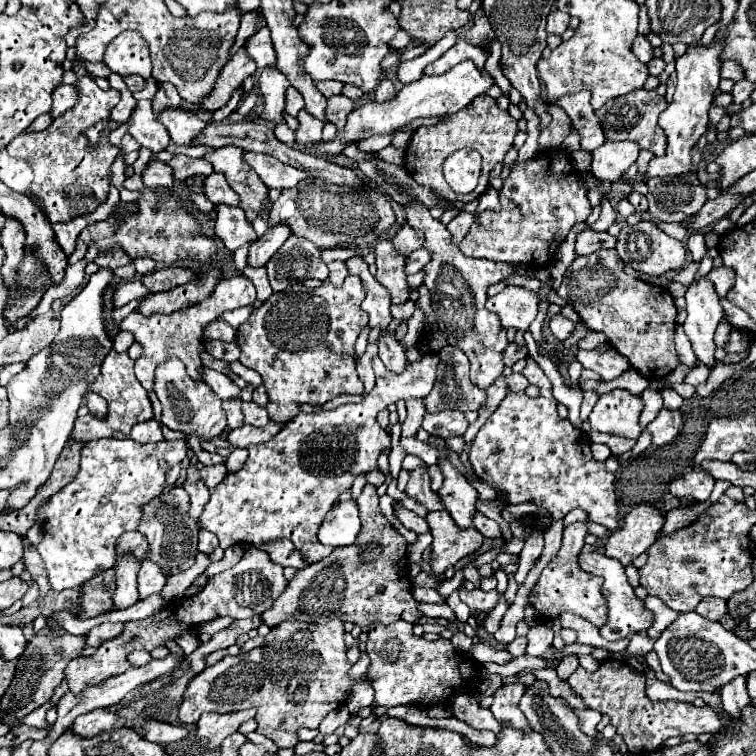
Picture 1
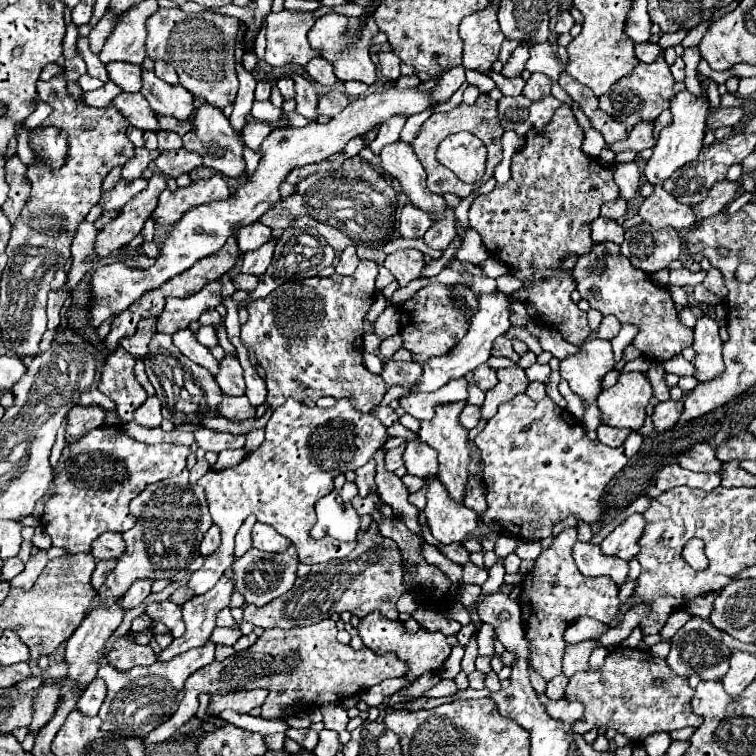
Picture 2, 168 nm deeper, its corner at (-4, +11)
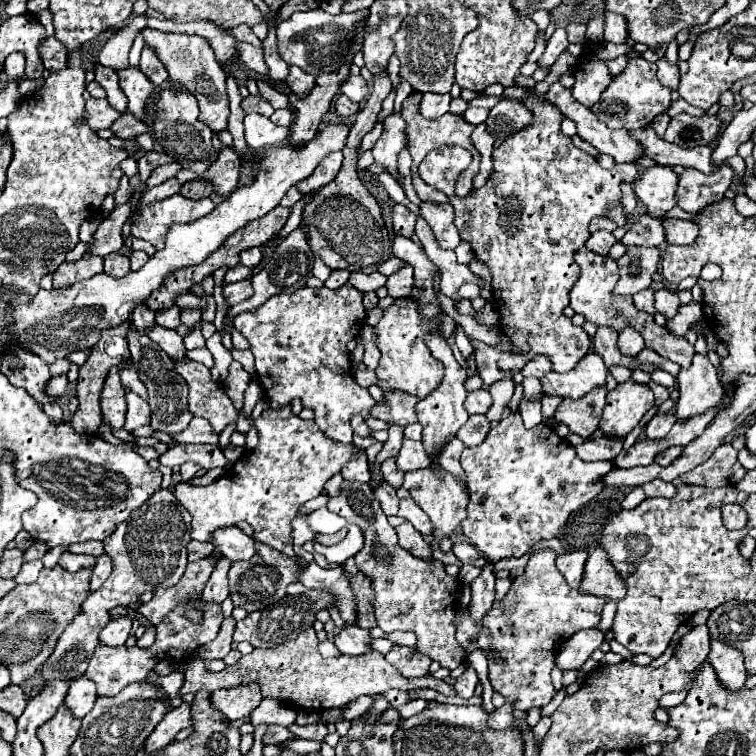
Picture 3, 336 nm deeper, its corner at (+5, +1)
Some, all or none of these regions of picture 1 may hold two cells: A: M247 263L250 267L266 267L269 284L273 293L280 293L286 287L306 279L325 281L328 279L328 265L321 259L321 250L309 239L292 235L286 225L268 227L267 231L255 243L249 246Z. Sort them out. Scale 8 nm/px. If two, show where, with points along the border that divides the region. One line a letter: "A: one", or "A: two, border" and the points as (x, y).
A: two, border (291, 234), (266, 262), (266, 266)

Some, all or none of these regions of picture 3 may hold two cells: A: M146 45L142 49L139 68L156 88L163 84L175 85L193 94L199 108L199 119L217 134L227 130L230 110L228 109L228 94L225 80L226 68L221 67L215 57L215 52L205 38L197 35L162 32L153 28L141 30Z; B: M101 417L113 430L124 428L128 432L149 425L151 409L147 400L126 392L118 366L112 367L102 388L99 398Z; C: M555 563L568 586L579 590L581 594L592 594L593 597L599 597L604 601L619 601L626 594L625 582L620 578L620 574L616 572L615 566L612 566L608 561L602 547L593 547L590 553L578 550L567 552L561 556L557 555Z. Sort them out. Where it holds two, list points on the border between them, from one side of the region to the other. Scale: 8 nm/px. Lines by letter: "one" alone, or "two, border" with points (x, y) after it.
A: two, border (146, 45), (155, 52), (163, 64), (168, 75), (168, 81)
B: two, border (126, 392), (124, 394), (126, 411), (123, 427)
C: two, border (589, 553), (585, 559), (579, 589)

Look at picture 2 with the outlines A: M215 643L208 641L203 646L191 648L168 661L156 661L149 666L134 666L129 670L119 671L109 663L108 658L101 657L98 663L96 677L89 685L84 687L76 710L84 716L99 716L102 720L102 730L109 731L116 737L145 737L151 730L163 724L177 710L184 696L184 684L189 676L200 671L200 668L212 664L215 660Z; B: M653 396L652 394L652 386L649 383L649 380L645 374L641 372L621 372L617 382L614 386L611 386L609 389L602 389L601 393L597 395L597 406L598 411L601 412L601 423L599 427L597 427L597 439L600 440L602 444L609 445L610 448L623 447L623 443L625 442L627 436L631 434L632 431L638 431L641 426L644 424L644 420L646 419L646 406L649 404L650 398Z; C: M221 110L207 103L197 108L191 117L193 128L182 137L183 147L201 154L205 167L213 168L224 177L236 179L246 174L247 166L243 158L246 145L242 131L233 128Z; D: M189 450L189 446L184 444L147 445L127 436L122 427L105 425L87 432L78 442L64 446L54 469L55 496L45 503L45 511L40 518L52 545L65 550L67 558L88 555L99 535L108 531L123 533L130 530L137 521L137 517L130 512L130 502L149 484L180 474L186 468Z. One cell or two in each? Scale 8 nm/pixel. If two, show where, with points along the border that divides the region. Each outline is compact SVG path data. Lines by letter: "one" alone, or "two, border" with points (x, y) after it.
A: two, border (96, 677), (100, 677), (106, 686), (104, 701), (100, 706), (98, 714)
B: two, border (602, 423), (617, 427), (632, 430)
C: one
D: one

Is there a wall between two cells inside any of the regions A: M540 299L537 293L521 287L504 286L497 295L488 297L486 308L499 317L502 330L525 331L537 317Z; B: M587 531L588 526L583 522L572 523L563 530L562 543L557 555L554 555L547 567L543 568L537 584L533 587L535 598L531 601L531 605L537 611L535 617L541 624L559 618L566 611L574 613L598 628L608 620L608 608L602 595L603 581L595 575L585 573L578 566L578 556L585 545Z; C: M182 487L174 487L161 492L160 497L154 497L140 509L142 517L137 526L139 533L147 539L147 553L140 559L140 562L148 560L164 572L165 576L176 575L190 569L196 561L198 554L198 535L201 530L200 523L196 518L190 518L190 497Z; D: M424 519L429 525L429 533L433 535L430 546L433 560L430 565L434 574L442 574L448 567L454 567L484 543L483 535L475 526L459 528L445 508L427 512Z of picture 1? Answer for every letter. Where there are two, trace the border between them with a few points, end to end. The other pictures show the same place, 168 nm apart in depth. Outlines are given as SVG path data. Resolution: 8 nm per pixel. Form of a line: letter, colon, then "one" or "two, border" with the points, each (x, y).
A: one
B: one
C: one
D: one

